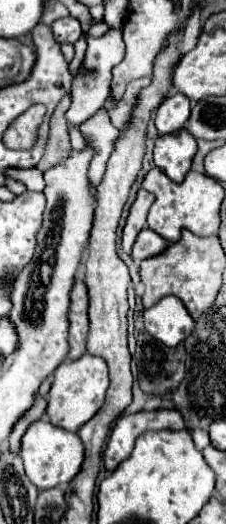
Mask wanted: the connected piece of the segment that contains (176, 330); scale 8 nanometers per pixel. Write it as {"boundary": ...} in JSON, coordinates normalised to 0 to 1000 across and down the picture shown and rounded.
{"boundary":[[[721,567],[686,586],[633,594],[642,628],[668,643],[712,651],[739,662],[792,658],[819,643],[845,639],[863,613],[827,601],[801,571],[783,567]]]}

